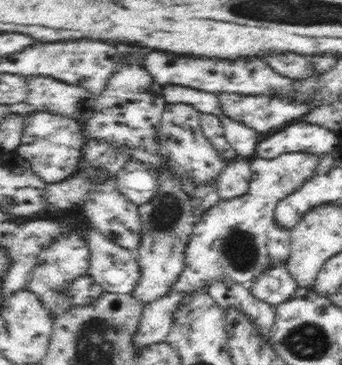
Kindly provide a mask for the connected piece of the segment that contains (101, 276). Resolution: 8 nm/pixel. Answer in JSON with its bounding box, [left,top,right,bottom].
[80,224,141,294]

